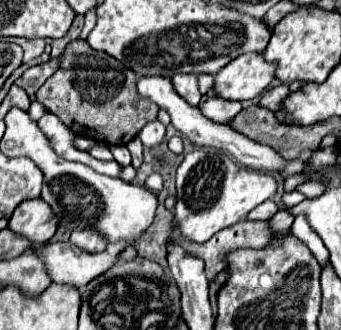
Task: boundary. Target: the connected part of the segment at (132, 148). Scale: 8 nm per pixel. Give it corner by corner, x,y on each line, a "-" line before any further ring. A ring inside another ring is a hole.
135,138
133,142
129,142
129,144
127,144
127,148
129,148
131,158
133,158
131,166
137,170
137,168
141,166
141,162
143,162
143,144
141,144
141,140
139,140
139,138

